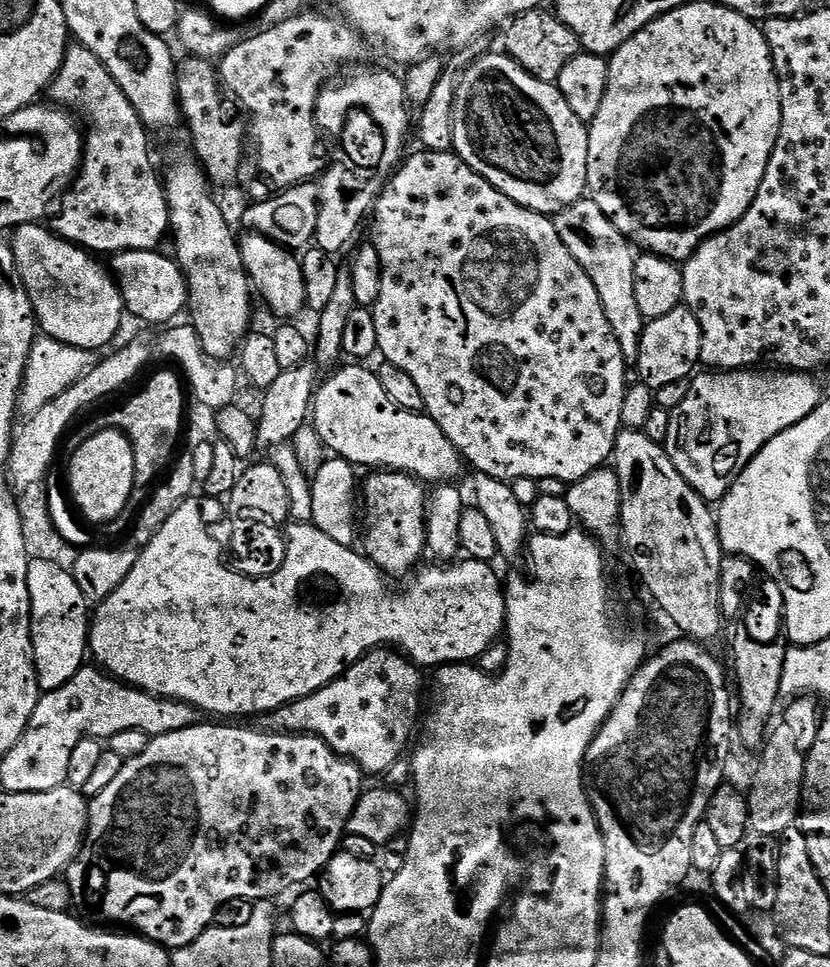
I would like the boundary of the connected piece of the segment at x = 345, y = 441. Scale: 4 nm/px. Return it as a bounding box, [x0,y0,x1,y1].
[312,364,461,484]

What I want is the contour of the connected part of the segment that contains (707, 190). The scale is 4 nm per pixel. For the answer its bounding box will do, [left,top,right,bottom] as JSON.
[588,2,780,262]

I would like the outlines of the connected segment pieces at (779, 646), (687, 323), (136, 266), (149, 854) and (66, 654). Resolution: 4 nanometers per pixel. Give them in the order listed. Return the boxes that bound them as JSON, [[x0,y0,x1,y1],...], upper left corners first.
[[734,625,788,749],[634,306,702,390],[111,251,188,325],[66,722,362,950],[28,559,90,693]]

